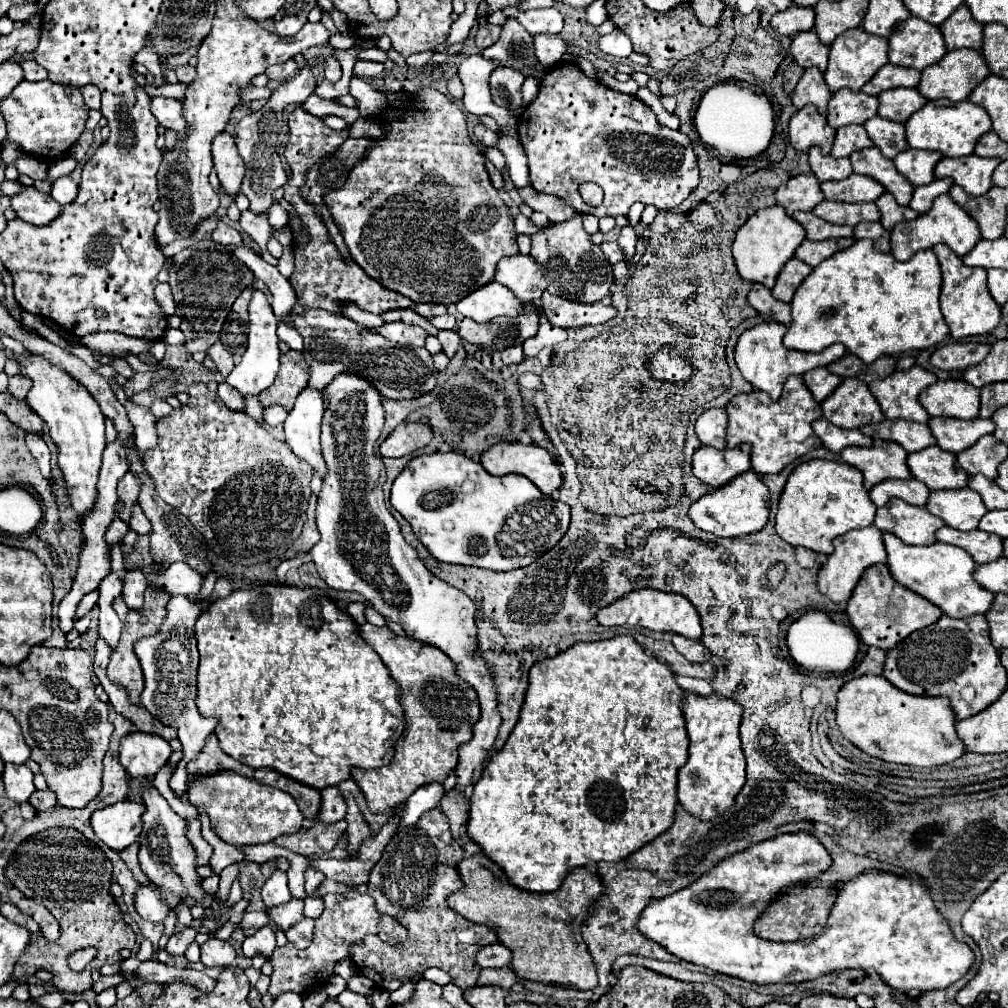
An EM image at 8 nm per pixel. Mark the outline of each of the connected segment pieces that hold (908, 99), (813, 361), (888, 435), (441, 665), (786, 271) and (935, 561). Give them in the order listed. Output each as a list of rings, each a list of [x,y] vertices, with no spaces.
[[[915,87],[889,89],[879,93],[879,115],[897,123],[905,123],[925,103],[927,99]]]
[[[767,321],[767,323],[761,323],[761,325],[755,325],[747,331],[743,331],[743,335],[739,337],[737,341],[737,347],[735,347],[735,361],[737,361],[737,367],[739,371],[743,373],[743,377],[759,391],[765,391],[771,395],[771,399],[779,399],[781,397],[781,389],[783,389],[783,383],[789,375],[803,375],[815,367],[825,367],[833,361],[837,361],[839,357],[843,357],[845,353],[845,347],[835,343],[819,353],[803,353],[803,351],[791,351],[787,349],[781,341],[783,341],[783,335],[787,333],[787,327],[783,323],[777,323],[777,321]]]
[[[903,419],[881,421],[877,437],[899,443],[907,453],[915,453],[915,451],[921,451],[921,449],[937,443],[935,437],[931,435],[931,429],[927,423],[909,423]]]
[[[363,623],[357,627],[357,633],[379,653],[387,669],[391,671],[393,679],[401,685],[401,705],[405,709],[405,731],[399,737],[395,745],[395,757],[389,765],[379,769],[351,769],[351,779],[359,785],[359,789],[365,793],[367,803],[371,811],[389,811],[395,805],[407,801],[419,785],[431,783],[431,781],[445,781],[447,775],[457,767],[457,749],[463,741],[471,741],[471,725],[479,719],[479,701],[475,689],[455,673],[455,663],[433,645],[415,641],[413,637],[399,637],[395,635],[387,625],[375,627],[371,623]]]
[[[793,257],[791,261],[787,261],[787,265],[783,267],[783,271],[779,273],[777,283],[775,283],[775,287],[771,289],[771,293],[773,293],[779,301],[791,303],[797,287],[803,283],[803,279],[805,279],[811,271],[813,271],[813,269],[811,269],[807,263],[803,263],[803,261],[799,261],[799,259]]]
[[[885,533],[883,541],[885,541],[887,555],[889,555],[887,567],[891,569],[891,575],[907,589],[911,589],[917,595],[935,603],[943,611],[943,615],[949,615],[955,619],[965,619],[965,617],[971,617],[977,613],[983,615],[991,609],[995,595],[991,591],[979,587],[977,581],[973,579],[975,561],[965,549],[953,547],[947,543],[939,543],[939,541],[933,545],[921,545],[921,547],[905,545],[899,537],[895,537],[891,533]]]

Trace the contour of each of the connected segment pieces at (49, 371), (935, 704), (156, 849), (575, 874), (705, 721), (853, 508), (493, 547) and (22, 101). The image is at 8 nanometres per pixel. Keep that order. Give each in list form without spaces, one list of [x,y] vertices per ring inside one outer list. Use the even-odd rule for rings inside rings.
[[[11,351],[5,353],[7,359],[19,363],[19,375],[31,379],[31,389],[27,393],[27,405],[33,413],[37,413],[47,425],[49,433],[59,449],[59,467],[67,481],[67,491],[71,497],[71,505],[79,517],[91,513],[95,505],[95,485],[99,479],[101,455],[105,449],[105,417],[99,409],[99,403],[87,393],[87,389],[59,369],[55,363],[39,357],[39,355],[15,355]]]
[[[863,675],[847,681],[839,691],[837,725],[845,739],[871,757],[913,767],[951,763],[965,753],[955,733],[955,713],[947,697],[919,697],[893,687],[883,675]]]
[[[147,785],[143,789],[143,831],[139,835],[139,865],[143,873],[161,889],[167,889],[179,897],[193,897],[203,899],[207,893],[201,887],[201,877],[197,875],[195,863],[195,849],[185,835],[185,819],[181,819],[169,803],[161,797],[161,793]]]
[[[473,855],[457,863],[463,889],[447,897],[447,907],[473,923],[491,927],[499,943],[511,949],[511,969],[519,979],[537,983],[555,983],[579,991],[597,987],[597,971],[587,945],[579,933],[581,923],[587,919],[595,899],[599,899],[603,885],[589,867],[569,871],[563,885],[553,893],[531,893],[513,887],[501,869],[487,857]]]
[[[685,691],[681,711],[689,735],[689,761],[679,769],[679,803],[699,819],[711,819],[735,803],[735,795],[745,781],[745,755],[739,741],[739,723],[743,707],[717,693],[707,697]]]
[[[813,459],[795,467],[789,475],[789,481],[783,489],[779,501],[779,511],[775,519],[777,535],[793,547],[807,547],[815,553],[833,553],[833,539],[851,529],[861,529],[873,525],[877,507],[869,499],[869,493],[863,487],[863,475],[859,469],[829,461]]]
[[[453,451],[413,457],[393,481],[391,505],[411,523],[419,541],[435,559],[493,571],[511,571],[529,565],[551,549],[569,527],[569,505],[551,501],[539,493],[527,477],[493,477],[481,467],[481,463]],[[537,501],[551,505],[557,519],[553,531],[543,523],[533,521],[527,513],[527,507]]]
[[[49,79],[29,83],[21,81],[11,97],[1,103],[1,113],[7,121],[7,137],[15,141],[25,153],[55,159],[65,155],[79,139],[89,119],[89,109],[81,97],[81,91],[75,87],[63,87]]]

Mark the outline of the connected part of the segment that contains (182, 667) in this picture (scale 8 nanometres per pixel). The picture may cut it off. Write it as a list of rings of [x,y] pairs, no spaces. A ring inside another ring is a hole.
[[[171,595],[167,603],[167,617],[163,619],[157,633],[151,637],[141,637],[133,645],[135,655],[143,667],[143,675],[145,675],[145,689],[141,695],[143,707],[151,715],[159,717],[163,725],[171,725],[173,729],[177,729],[179,741],[183,743],[183,759],[175,768],[175,774],[169,782],[170,788],[178,799],[186,792],[187,763],[191,761],[191,757],[195,757],[195,753],[199,753],[205,739],[213,733],[217,725],[213,717],[203,717],[195,705],[197,663],[199,663],[197,641],[195,641],[195,619],[199,617],[201,611],[203,611],[201,601],[183,597],[183,595]]]

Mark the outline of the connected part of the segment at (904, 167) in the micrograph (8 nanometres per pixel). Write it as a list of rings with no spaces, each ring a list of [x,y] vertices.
[[[905,149],[903,153],[899,153],[893,161],[897,165],[897,171],[907,177],[915,187],[919,185],[927,185],[935,179],[933,169],[937,165],[937,161],[943,155],[939,151],[921,151],[921,149]]]

